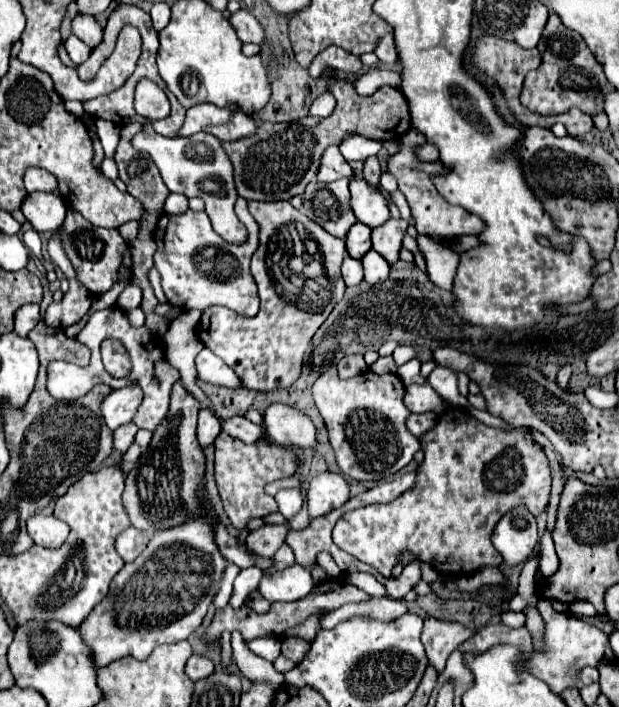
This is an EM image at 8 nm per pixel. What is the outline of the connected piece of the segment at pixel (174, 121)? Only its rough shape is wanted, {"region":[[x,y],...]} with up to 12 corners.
{"region":[[174,94],[168,96],[172,112],[154,120],[158,134],[174,138],[184,122],[184,108]]}

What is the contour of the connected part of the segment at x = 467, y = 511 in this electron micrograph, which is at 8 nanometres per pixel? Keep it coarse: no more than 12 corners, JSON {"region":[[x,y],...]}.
{"region":[[448,406],[416,484],[346,512],[334,542],[390,576],[500,566],[498,520],[546,510],[528,430]]}

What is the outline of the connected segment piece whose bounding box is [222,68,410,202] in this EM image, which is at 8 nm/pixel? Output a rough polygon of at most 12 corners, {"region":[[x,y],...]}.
{"region":[[326,68],[328,118],[262,122],[224,142],[246,200],[290,200],[348,134],[410,128],[398,88],[362,98]]}

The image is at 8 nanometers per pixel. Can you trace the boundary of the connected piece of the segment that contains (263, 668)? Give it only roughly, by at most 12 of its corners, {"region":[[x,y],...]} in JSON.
{"region":[[232,632],[234,662],[252,684],[280,686],[284,674]]}

